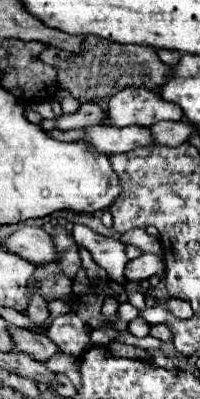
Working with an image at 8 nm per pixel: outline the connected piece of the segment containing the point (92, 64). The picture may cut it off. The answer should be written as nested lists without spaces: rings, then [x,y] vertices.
[[[94,35],[84,37],[80,53],[68,53],[64,49],[46,45],[44,51],[38,55],[38,59],[58,69],[60,89],[66,89],[80,103],[94,101],[94,99],[106,99],[126,87],[146,87],[148,85],[148,89],[158,89],[172,75],[172,67],[158,59],[154,47],[120,45],[120,43],[112,43],[112,41],[94,37]]]

